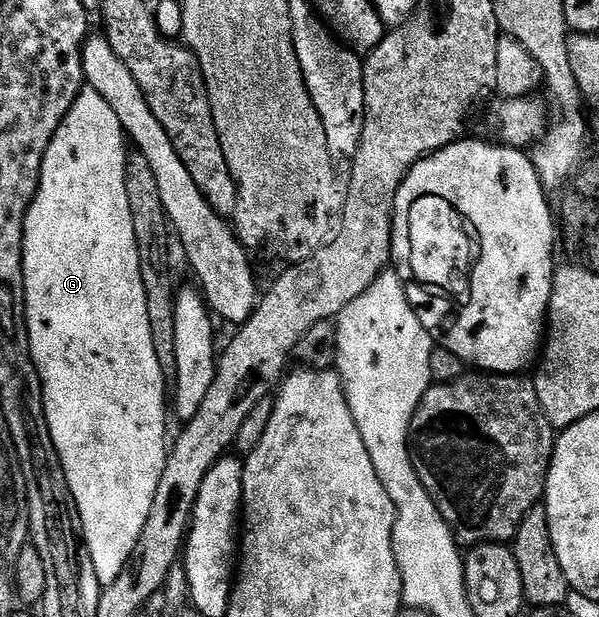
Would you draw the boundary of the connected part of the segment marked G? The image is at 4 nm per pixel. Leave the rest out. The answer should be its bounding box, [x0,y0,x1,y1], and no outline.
[23,87,169,586]

